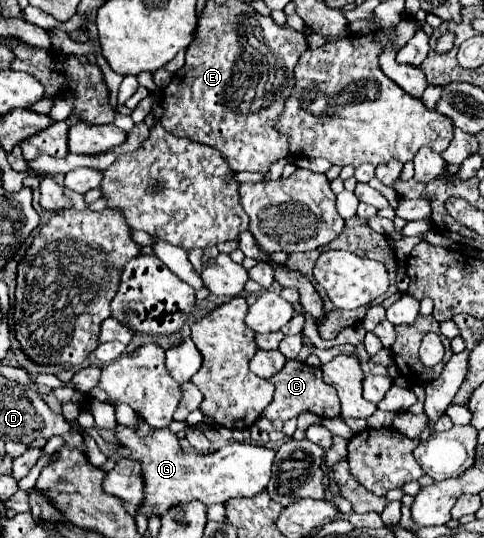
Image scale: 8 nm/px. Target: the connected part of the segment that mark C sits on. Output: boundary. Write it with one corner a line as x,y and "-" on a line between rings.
287,361
287,365
275,375
269,379
273,385
275,385
275,395
273,395
273,401
271,405
263,411
263,417
267,417
269,421
275,421
275,419
281,419
281,421
287,421
291,417
297,417
299,413
303,411
311,411
319,417
337,417
341,413
339,409
339,397
337,397
337,391
327,385
323,381
323,371
321,367
311,367
303,361

